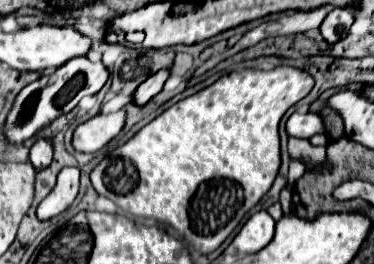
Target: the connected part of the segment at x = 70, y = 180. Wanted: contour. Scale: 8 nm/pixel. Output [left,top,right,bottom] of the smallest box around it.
[37,168,79,220]

